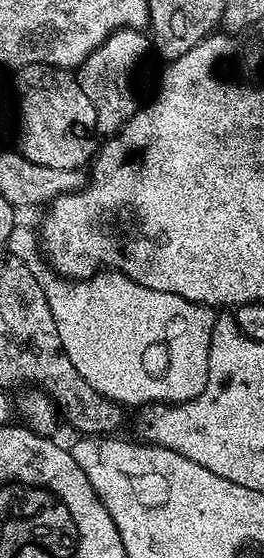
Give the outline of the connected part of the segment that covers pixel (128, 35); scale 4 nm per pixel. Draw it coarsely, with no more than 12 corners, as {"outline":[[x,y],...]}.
{"outline":[[115,30],[77,67],[99,135],[133,116],[130,77],[149,51],[142,30]]}

